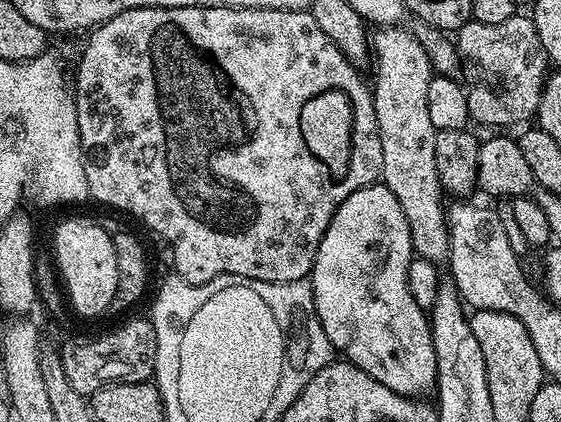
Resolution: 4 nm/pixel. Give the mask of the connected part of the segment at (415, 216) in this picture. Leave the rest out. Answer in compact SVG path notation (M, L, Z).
M396 25L393 27L380 26L379 31L370 36L369 47L373 52L373 63L375 59L375 83L373 82L373 94L375 97L375 112L377 113L377 129L379 130L379 136L381 137L381 157L383 158L383 173L381 176L381 182L383 182L389 190L393 193L393 197L397 197L397 201L401 204L401 209L405 209L405 219L409 221L409 233L411 234L411 240L413 241L413 249L415 255L421 259L427 259L431 263L436 265L443 265L448 262L449 259L449 233L450 227L447 225L447 213L445 210L445 192L441 181L439 180L439 174L437 173L437 161L435 160L435 130L433 129L433 121L429 121L429 81L433 74L433 68L429 57L425 53L425 49L421 45L418 34L412 33L411 35L407 31L402 31L402 26Z

